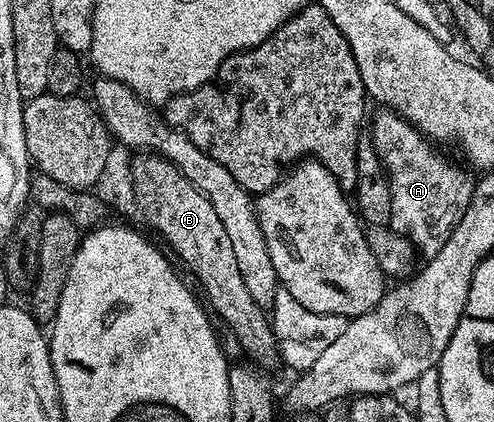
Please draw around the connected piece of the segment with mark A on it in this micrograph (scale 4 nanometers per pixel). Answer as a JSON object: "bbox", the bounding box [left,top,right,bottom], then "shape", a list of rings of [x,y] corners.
{"bbox":[371,111,474,258],"shape":[[[377,111],[373,117],[373,133],[371,140],[379,159],[385,165],[385,174],[389,176],[391,187],[391,219],[388,228],[403,235],[418,250],[425,252],[426,258],[434,257],[451,239],[451,231],[455,231],[455,223],[463,219],[467,211],[467,203],[471,203],[471,191],[474,178],[468,177],[457,165],[452,165],[445,157],[436,153],[434,142],[424,137],[420,131],[413,128],[405,118],[392,111]]]}

